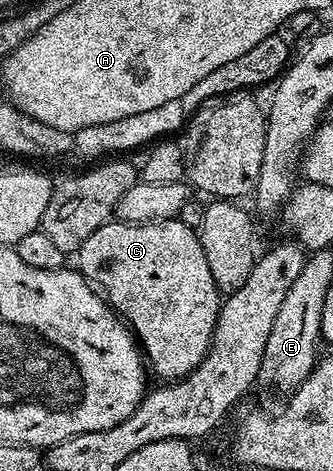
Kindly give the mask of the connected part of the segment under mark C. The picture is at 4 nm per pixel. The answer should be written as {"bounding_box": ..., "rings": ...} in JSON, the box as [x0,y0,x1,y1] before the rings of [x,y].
{"bounding_box":[75,220,223,382],"rings":[[[168,220],[167,222],[159,222],[158,224],[122,224],[120,222],[110,222],[99,226],[99,230],[95,230],[95,234],[91,234],[91,238],[87,238],[87,242],[83,242],[83,246],[78,248],[75,253],[77,259],[76,267],[82,276],[89,281],[90,284],[96,286],[103,293],[109,302],[109,307],[129,325],[142,353],[147,361],[147,368],[150,373],[153,372],[158,376],[158,381],[172,382],[174,380],[182,380],[187,374],[191,374],[191,370],[195,370],[195,366],[199,366],[199,362],[203,362],[203,358],[209,352],[209,347],[213,344],[213,331],[217,325],[219,318],[219,310],[223,303],[223,294],[215,286],[215,278],[211,278],[211,270],[207,266],[207,257],[203,255],[203,246],[199,242],[196,231],[186,226],[182,220]]]}

